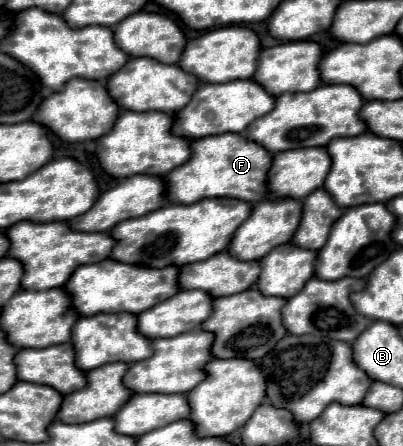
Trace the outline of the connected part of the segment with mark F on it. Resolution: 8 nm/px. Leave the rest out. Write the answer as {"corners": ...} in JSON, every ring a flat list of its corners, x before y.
{"corners":[[220,134,190,142,192,156,164,176,166,202,194,204,204,198,238,198,244,202,260,202,266,196,266,174,272,164,272,154,258,144,252,144,240,134]]}

